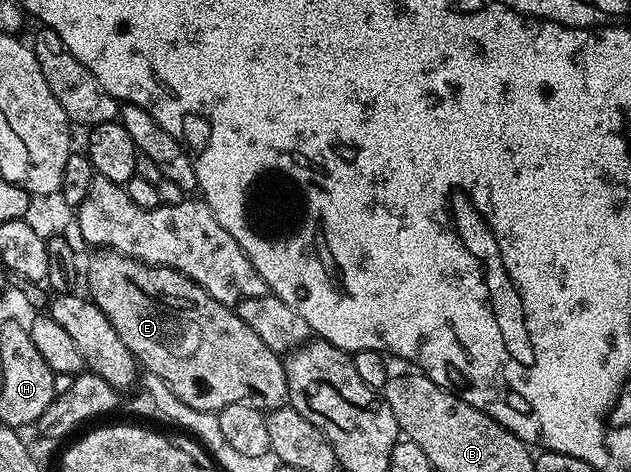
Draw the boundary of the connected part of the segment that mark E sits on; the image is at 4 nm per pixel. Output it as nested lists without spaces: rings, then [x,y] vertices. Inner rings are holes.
[[[97,248],[93,253],[96,254],[88,261],[90,300],[110,319],[114,331],[118,331],[118,339],[126,343],[137,362],[147,372],[158,375],[186,407],[216,413],[222,407],[230,407],[230,403],[246,403],[265,411],[288,405],[288,384],[281,354],[270,351],[270,347],[242,323],[235,308],[218,303],[218,299],[211,297],[198,283],[173,269],[135,261],[113,249]]]

